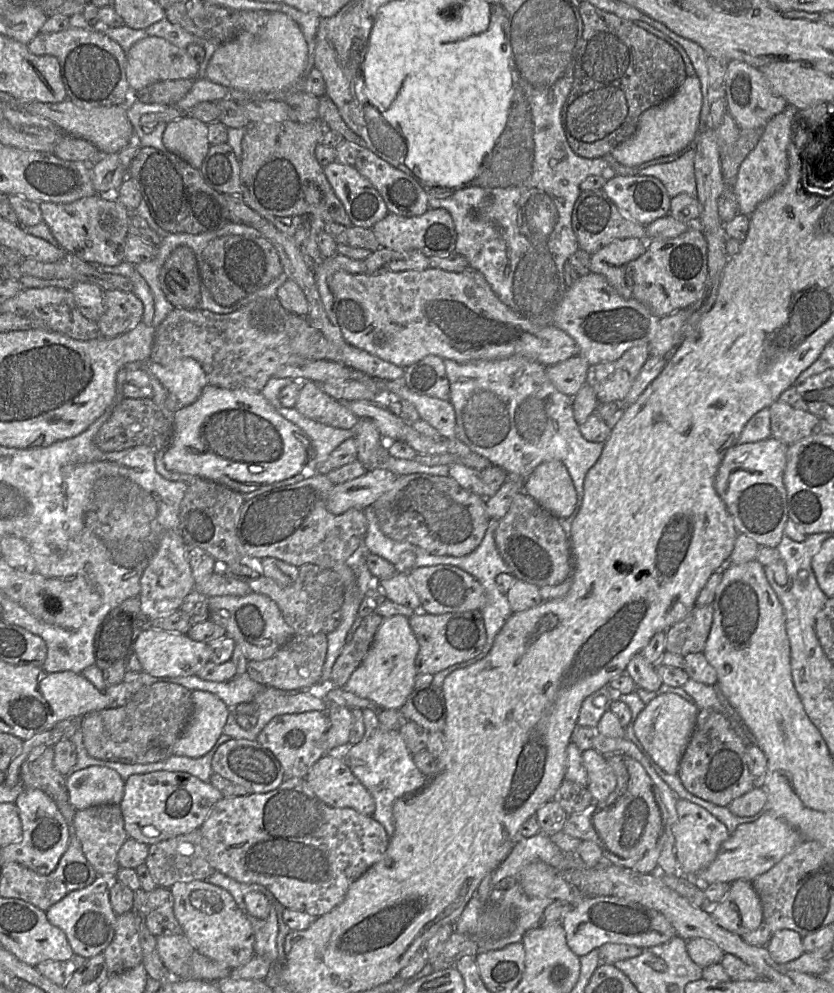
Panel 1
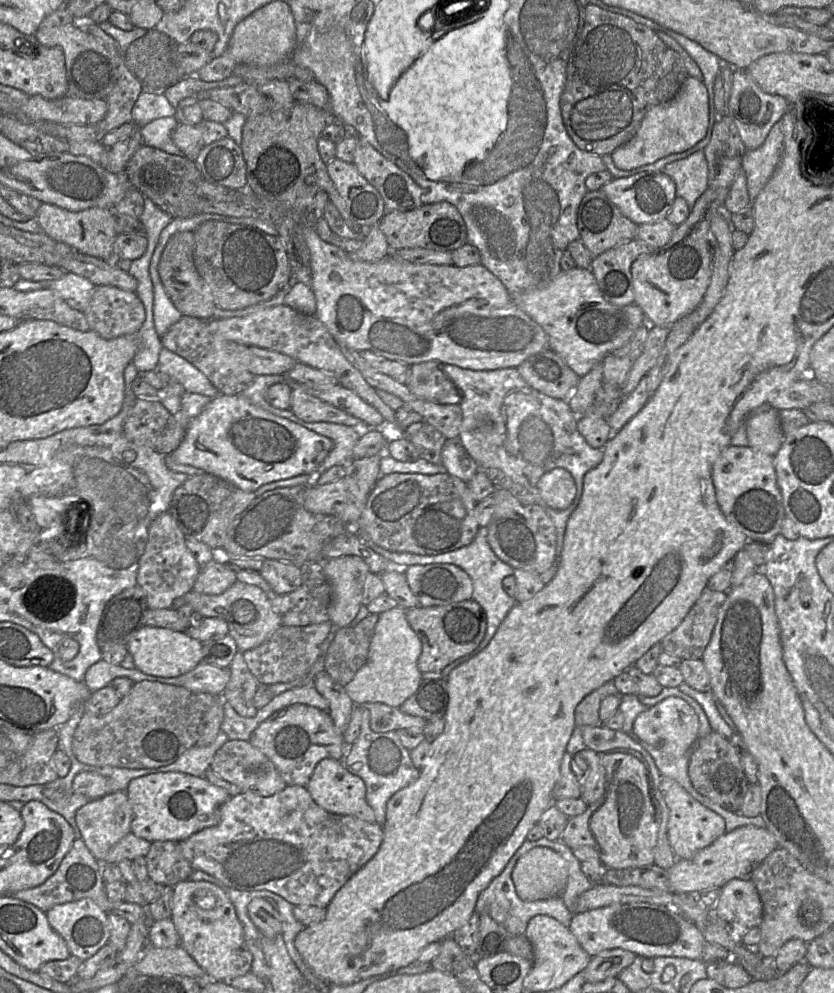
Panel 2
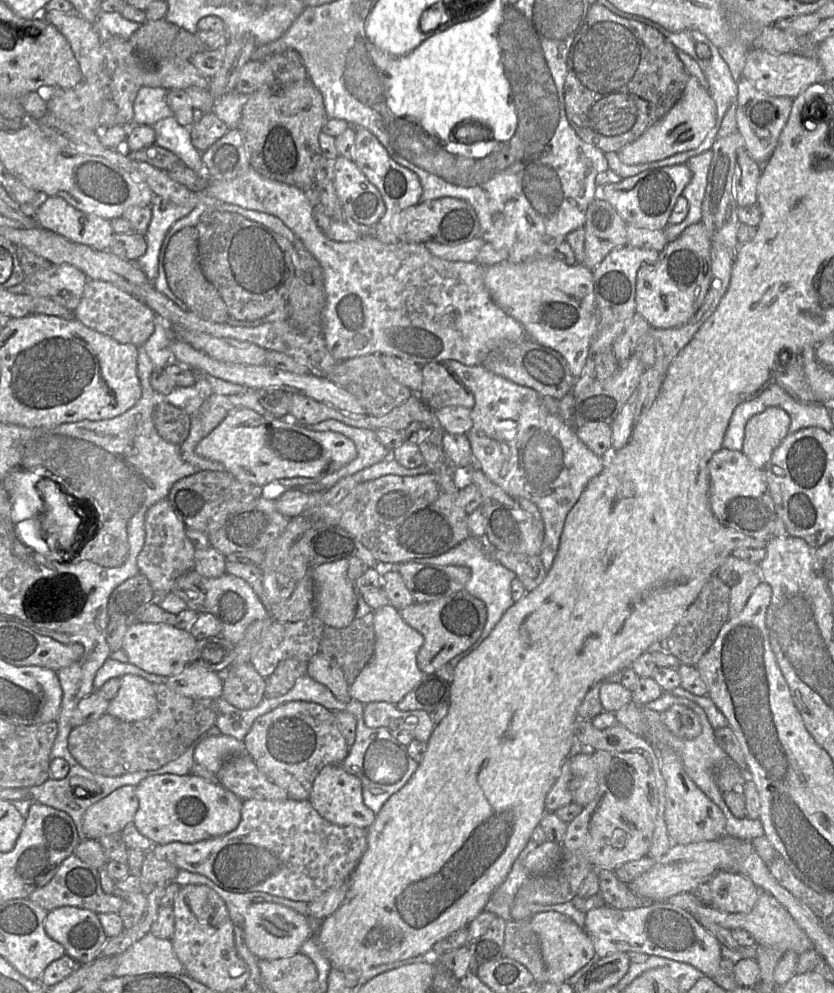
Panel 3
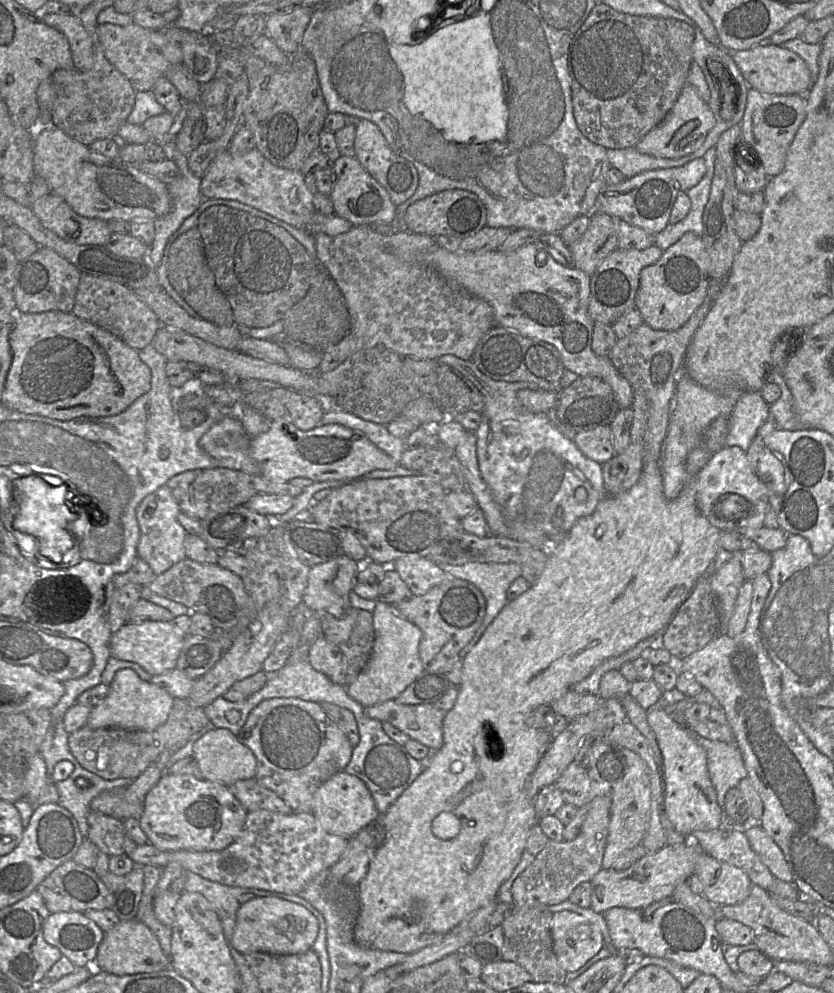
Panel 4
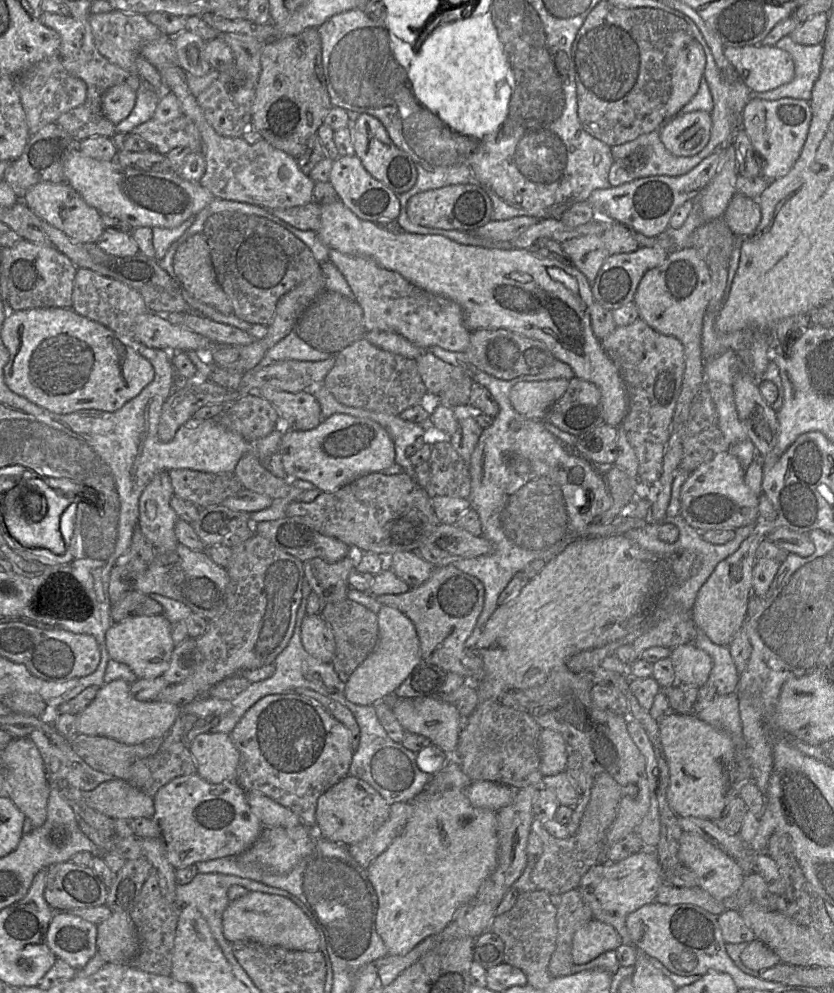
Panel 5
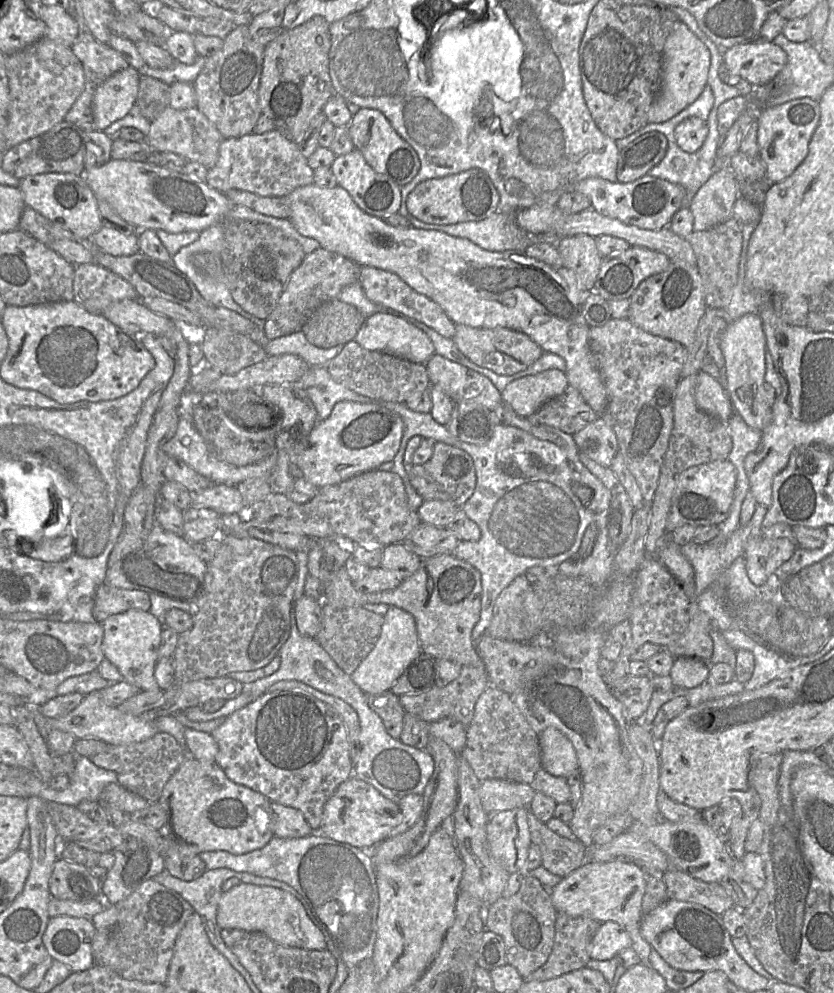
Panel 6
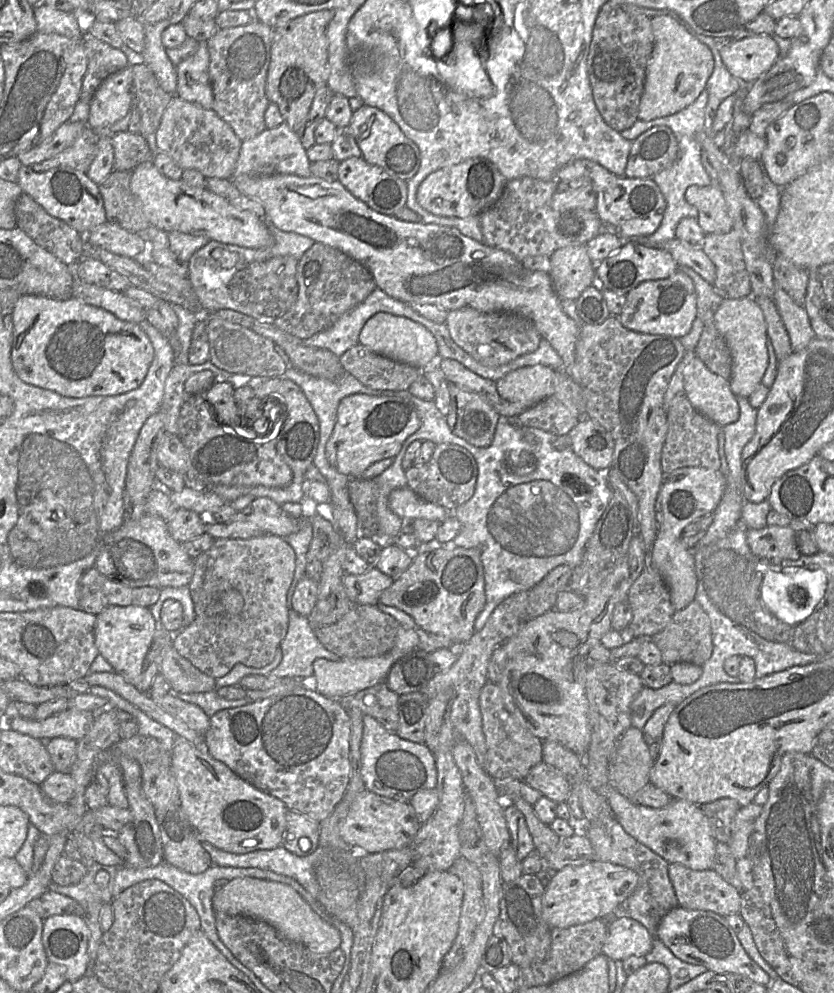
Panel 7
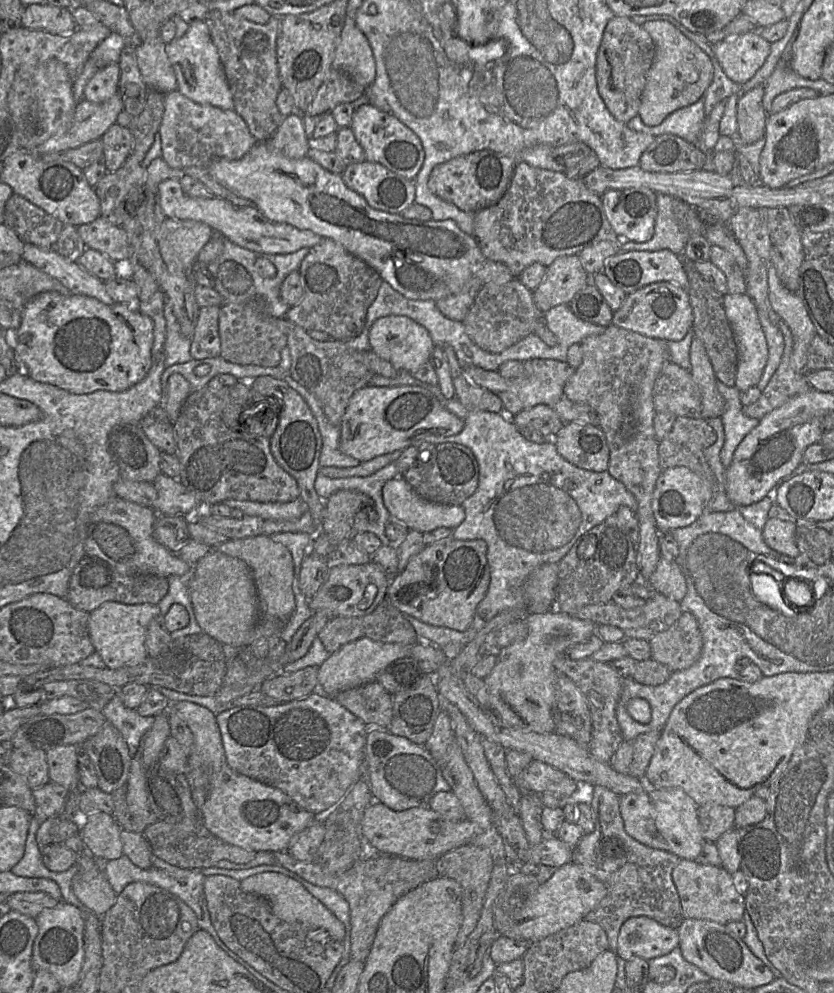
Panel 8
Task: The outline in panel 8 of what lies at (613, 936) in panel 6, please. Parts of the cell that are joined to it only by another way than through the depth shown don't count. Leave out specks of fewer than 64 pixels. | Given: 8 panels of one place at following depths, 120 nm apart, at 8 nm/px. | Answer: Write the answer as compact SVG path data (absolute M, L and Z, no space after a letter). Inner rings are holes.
M637 916L627 919L621 926L616 955L625 961L632 958L642 958L648 961L666 955L676 947L679 947L677 929L663 926L646 916Z

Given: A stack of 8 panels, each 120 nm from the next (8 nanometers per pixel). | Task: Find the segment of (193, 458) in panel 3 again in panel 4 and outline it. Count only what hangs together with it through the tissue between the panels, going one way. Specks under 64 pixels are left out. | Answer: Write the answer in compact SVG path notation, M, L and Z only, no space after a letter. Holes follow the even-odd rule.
M231 408L231 414L215 423L199 440L201 449L218 461L218 468L259 475L257 464L245 452L247 444L244 427L235 416L235 408Z

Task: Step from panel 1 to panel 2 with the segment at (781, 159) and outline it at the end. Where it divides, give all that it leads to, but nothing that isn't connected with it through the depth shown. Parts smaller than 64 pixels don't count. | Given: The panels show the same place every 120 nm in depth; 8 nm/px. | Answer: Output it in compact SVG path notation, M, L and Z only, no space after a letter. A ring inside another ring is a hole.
M779 120L773 125L759 148L747 150L744 154L741 168L746 176L751 202L758 196L779 165L783 142L782 120Z

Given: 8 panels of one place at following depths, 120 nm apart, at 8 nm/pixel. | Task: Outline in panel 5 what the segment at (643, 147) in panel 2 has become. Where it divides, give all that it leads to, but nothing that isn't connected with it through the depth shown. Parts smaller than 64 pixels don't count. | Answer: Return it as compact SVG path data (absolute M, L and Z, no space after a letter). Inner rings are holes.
M694 111L677 114L661 125L660 140L675 156L694 156L707 145L711 127L710 113Z

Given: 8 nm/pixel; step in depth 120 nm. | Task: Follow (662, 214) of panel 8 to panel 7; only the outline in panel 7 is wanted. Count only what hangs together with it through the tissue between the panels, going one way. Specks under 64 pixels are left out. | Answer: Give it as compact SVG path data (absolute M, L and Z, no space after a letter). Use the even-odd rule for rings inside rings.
M679 136L677 141L679 144L679 154L676 161L669 168L653 176L653 180L658 185L666 201L666 209L662 222L653 234L646 238L631 239L631 241L638 241L641 244L652 247L660 247L663 243L676 238L676 228L682 219L697 219L698 210L687 201L685 196L686 191L690 186L708 186L713 181L701 161L701 143L698 143L698 140L690 140L689 143L685 136Z

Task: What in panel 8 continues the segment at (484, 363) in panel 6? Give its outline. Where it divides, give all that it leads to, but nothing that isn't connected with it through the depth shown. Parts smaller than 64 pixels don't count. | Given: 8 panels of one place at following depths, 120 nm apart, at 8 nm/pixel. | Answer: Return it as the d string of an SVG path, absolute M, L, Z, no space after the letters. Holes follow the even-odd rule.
M518 278L501 285L483 284L462 322L467 334L481 349L500 353L523 337L534 333L535 323L543 321L544 313L537 308L532 294Z

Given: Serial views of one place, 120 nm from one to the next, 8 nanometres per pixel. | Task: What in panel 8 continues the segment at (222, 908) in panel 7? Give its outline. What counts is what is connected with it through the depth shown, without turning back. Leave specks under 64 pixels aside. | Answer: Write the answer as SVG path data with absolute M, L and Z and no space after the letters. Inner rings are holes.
M262 872L240 881L240 887L244 892L257 894L266 898L271 904L273 913L279 919L288 923L301 923L311 927L322 928L326 930L333 939L338 941L344 940L344 925L294 878L276 872Z

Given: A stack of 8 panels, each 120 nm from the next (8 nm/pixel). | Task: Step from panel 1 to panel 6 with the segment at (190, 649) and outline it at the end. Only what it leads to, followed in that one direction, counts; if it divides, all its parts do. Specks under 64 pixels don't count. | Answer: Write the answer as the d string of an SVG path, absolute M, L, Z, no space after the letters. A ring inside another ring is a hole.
M131 609L109 616L102 622L104 637L102 650L121 673L123 680L140 691L156 691L159 686L154 678L154 670L159 660L158 649L164 626L150 611Z

